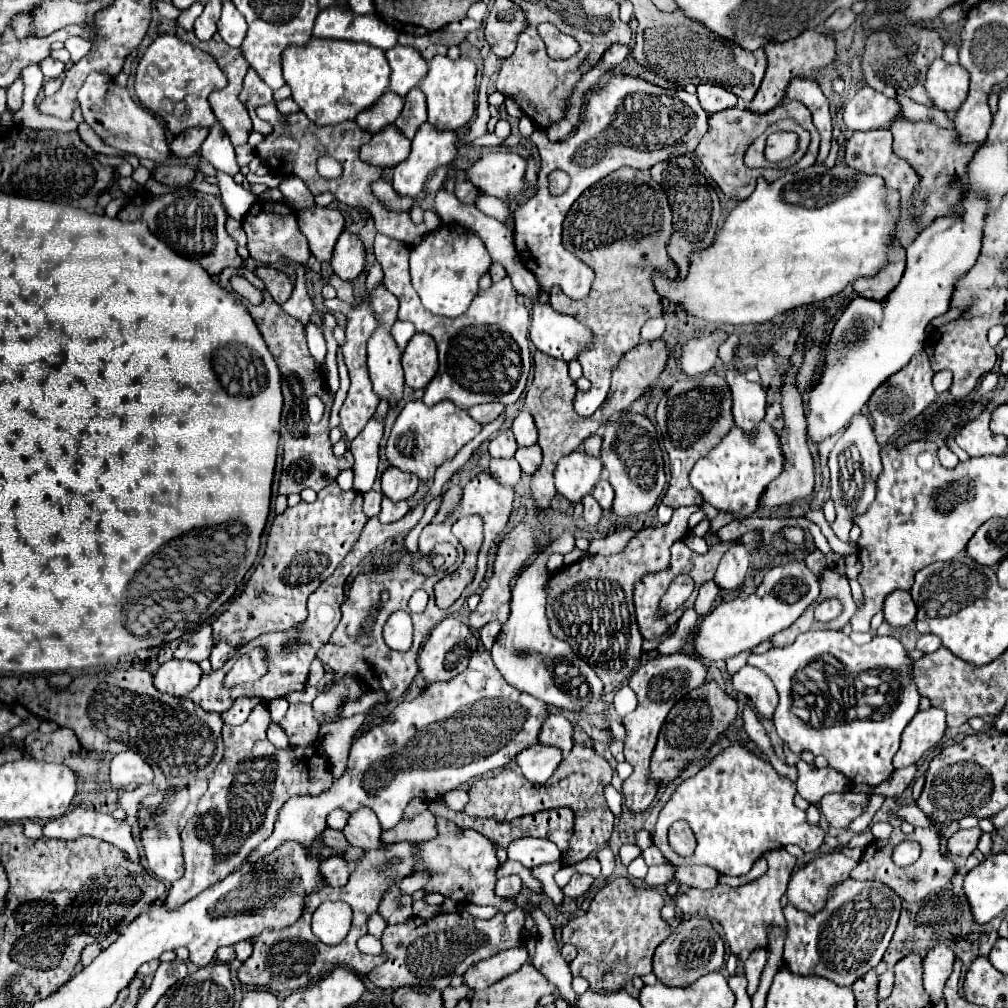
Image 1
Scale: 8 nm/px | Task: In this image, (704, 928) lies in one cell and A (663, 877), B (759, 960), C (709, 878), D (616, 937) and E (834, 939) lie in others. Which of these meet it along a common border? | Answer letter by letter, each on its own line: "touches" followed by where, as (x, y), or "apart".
A: apart
B: apart
C: apart
D: touches (657, 947)
E: apart

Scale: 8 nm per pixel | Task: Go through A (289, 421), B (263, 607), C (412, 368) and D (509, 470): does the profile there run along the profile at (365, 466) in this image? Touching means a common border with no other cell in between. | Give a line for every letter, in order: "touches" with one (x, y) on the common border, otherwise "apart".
A: touches (352, 457)
B: touches (358, 491)
C: apart
D: apart

